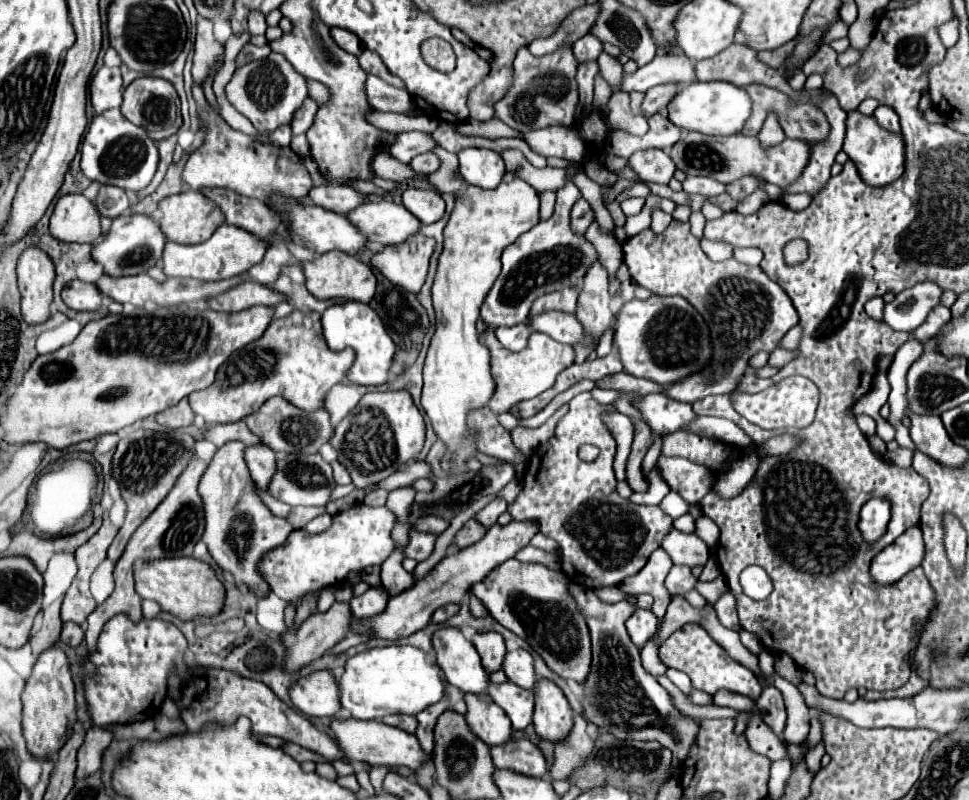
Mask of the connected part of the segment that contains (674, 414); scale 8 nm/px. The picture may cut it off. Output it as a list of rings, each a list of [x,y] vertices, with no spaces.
[[[648,394],[642,402],[636,402],[634,406],[640,408],[644,421],[654,435],[678,431],[696,416],[690,404],[670,400],[664,394]]]

